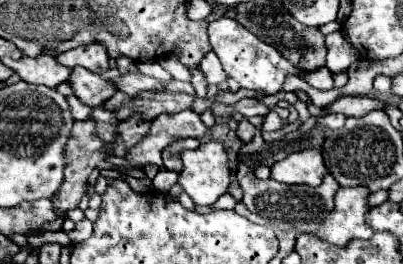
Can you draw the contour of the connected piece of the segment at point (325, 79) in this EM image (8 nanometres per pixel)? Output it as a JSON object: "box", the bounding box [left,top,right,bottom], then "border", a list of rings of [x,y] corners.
{"box":[305,66,333,90],"border":[[[326,66],[315,70],[313,73],[310,73],[309,76],[305,77],[307,83],[316,89],[330,90],[333,88],[332,73],[326,68]]]}

